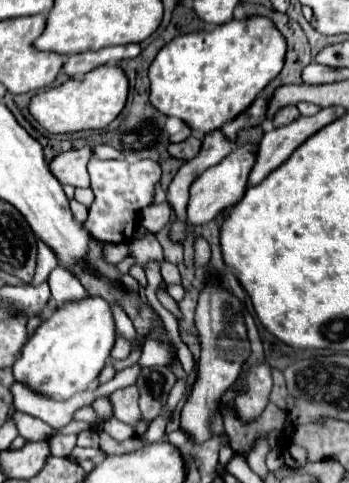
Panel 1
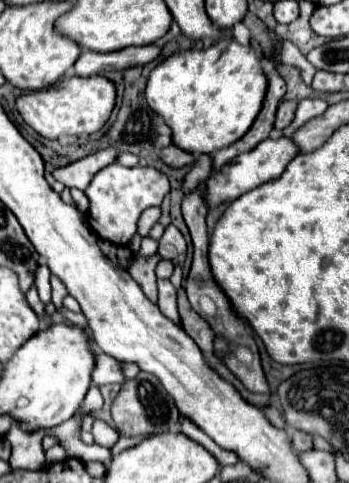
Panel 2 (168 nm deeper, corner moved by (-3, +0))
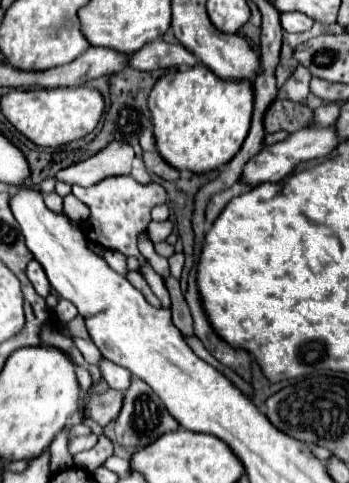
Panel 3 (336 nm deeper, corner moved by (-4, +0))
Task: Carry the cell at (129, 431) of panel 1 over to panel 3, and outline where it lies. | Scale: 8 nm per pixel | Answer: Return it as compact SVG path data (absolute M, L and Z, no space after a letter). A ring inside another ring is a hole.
M132 378L132 384L126 390L126 396L124 396L124 406L122 406L120 416L114 424L116 442L124 448L128 448L128 446L130 448L146 448L152 442L156 442L162 434L174 432L178 428L180 428L178 422L170 416L170 412L166 410L162 400L154 394L154 390L150 386L146 386L146 382L142 382L140 378Z

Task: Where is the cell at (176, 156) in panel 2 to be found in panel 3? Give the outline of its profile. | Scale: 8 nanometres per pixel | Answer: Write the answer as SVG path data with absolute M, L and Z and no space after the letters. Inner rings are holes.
M144 152L144 154L142 154L142 160L144 160L144 166L146 166L148 172L152 172L152 174L164 178L164 180L174 182L174 180L178 180L178 176L180 176L180 172L174 170L172 166L168 166L168 164L160 158L158 152Z

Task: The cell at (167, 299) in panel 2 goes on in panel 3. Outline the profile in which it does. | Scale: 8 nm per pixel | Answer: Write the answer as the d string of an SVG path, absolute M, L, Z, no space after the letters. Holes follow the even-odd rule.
M114 176L114 178L106 178L106 180L98 182L98 184L90 186L90 188L74 186L72 194L90 208L90 218L80 224L80 230L84 232L84 236L90 242L98 242L100 246L104 246L108 250L118 250L124 256L136 256L138 262L140 262L138 270L142 270L142 276L146 278L146 282L152 288L152 292L160 298L162 306L168 308L170 306L170 296L168 296L164 280L156 272L146 272L148 264L142 258L142 254L138 252L138 236L142 232L146 232L146 226L150 222L150 210L156 204L168 202L166 190L156 182L152 182L148 186L142 186L132 176Z

